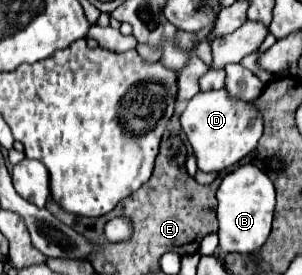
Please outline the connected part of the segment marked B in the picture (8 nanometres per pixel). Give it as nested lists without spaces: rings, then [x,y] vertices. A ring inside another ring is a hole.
[[[245,163],[227,173],[217,189],[217,219],[219,219],[219,249],[227,253],[249,255],[261,249],[271,231],[275,187],[271,179],[253,163]]]

